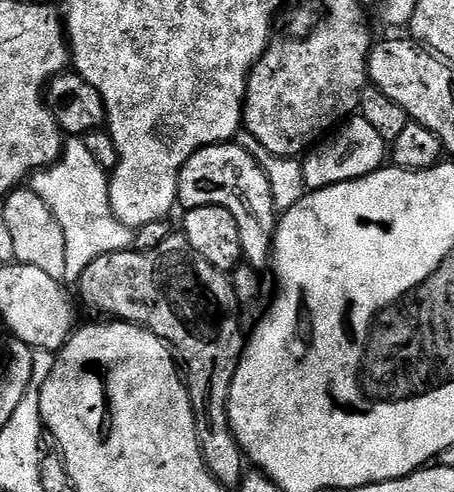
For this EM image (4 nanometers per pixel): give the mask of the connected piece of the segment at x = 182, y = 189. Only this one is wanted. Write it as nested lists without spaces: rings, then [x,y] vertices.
[[[237,142],[214,144],[197,150],[179,171],[178,203],[184,209],[201,206],[221,206],[233,214],[241,234],[243,260],[259,268],[273,256],[277,213],[273,202],[273,190],[269,190],[269,178],[257,166],[257,162]]]

